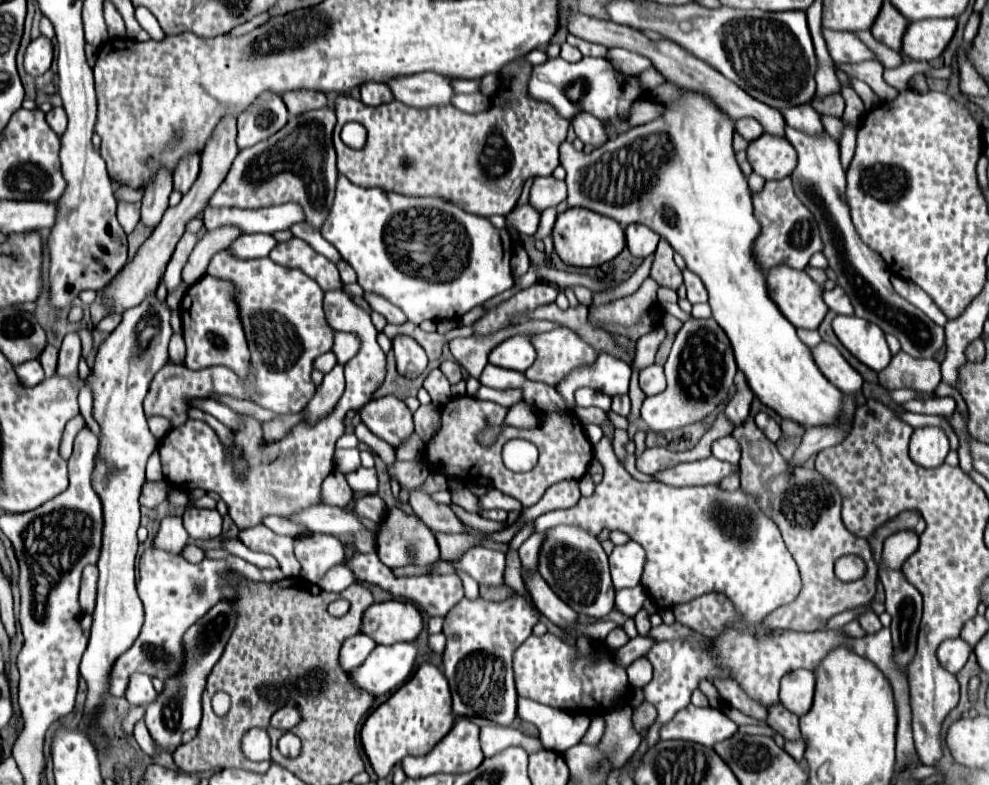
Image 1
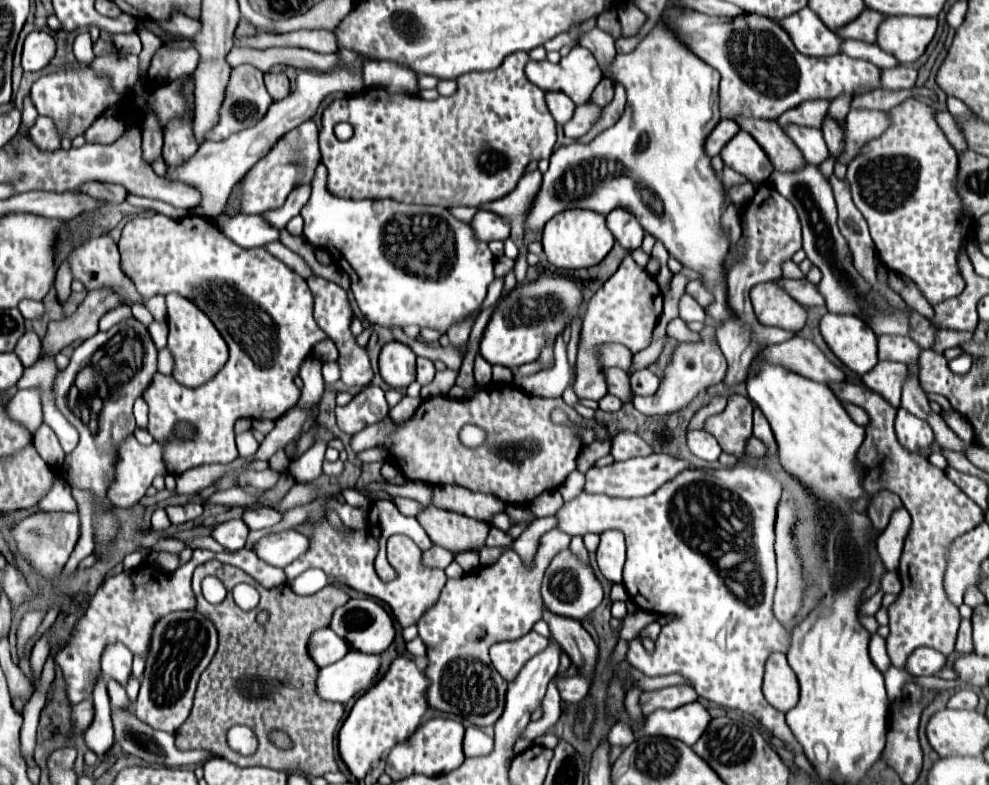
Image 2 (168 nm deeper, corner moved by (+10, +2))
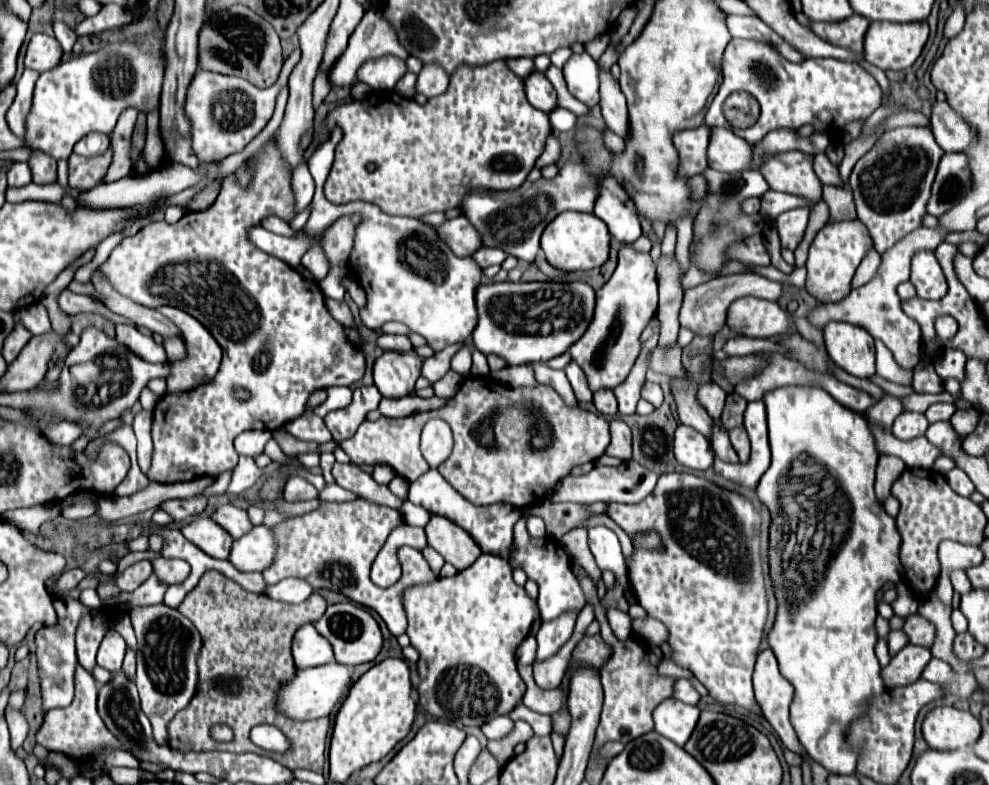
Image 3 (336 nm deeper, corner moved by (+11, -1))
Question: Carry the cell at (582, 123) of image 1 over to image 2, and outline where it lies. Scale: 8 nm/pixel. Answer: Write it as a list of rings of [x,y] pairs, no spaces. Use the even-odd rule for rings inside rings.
[[[547,93],[547,107],[559,125],[569,123],[575,113],[575,103],[571,103],[563,93]]]

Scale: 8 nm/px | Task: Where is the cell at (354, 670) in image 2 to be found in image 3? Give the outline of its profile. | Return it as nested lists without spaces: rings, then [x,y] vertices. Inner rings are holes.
[[[328,662],[324,666],[314,666],[306,670],[298,668],[294,678],[278,688],[276,710],[290,720],[316,720],[322,716],[330,716],[340,704],[340,700],[348,694],[348,688],[352,686],[350,682],[352,682],[352,668],[342,666],[338,662]]]

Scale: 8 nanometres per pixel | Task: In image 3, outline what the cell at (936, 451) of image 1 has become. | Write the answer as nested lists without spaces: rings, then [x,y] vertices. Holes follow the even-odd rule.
[[[902,412],[894,420],[892,432],[900,440],[912,440],[912,438],[924,436],[926,428],[928,428],[928,420],[926,420],[924,414],[918,414],[918,412]]]

